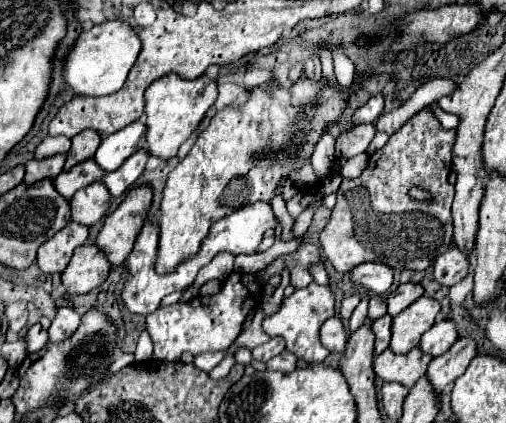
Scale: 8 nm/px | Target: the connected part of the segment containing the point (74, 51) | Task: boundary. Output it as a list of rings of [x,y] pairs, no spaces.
[[[114,20],[114,22],[104,22],[92,28],[86,28],[78,34],[76,42],[70,46],[68,54],[64,56],[64,70],[62,70],[64,82],[78,96],[114,94],[124,86],[126,76],[138,58],[140,48],[142,44],[136,32],[126,22]]]

